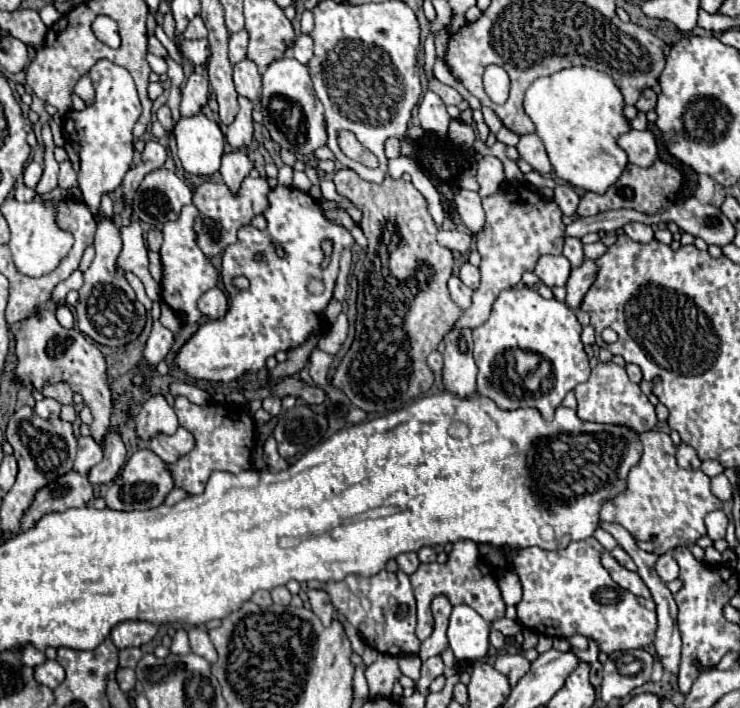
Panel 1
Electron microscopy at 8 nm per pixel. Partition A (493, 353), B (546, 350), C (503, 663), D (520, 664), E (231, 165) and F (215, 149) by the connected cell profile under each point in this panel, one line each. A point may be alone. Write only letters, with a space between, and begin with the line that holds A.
A B
C D
E
F

